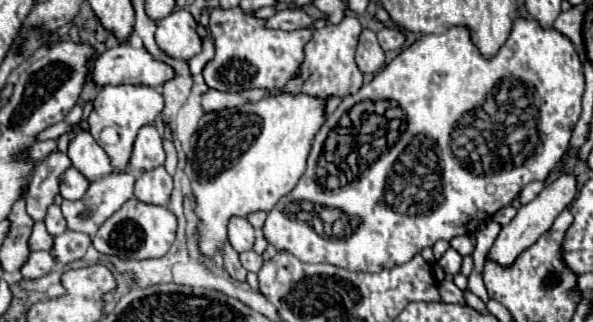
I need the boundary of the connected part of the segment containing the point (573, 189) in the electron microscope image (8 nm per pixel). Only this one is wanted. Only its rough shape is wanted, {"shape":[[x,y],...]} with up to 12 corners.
{"shape":[[561,173],[519,207],[489,251],[511,265],[577,193],[577,177]]}

